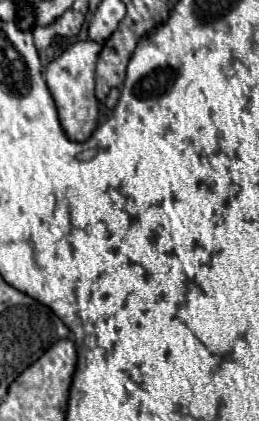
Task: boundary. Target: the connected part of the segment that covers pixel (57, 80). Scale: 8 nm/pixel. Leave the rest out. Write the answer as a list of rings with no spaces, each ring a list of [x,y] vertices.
[[[91,39],[77,41],[69,49],[65,49],[57,59],[53,59],[45,71],[45,83],[55,99],[61,127],[63,127],[65,135],[77,143],[85,143],[89,139],[89,135],[97,127],[97,119],[99,119],[99,107],[97,107],[95,91],[93,91],[95,63],[97,63],[99,51],[101,51],[101,45]]]

